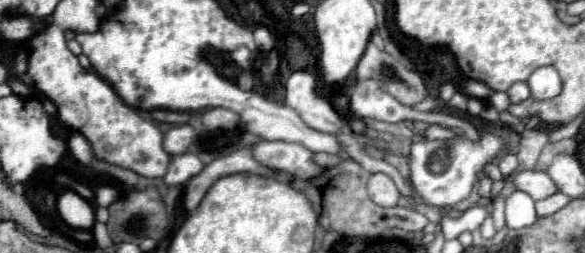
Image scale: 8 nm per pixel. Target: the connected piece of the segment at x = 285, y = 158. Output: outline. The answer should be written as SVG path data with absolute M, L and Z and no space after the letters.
M258 141L252 147L252 155L264 167L286 171L294 179L310 179L322 173L322 167L314 161L314 153L298 143Z

